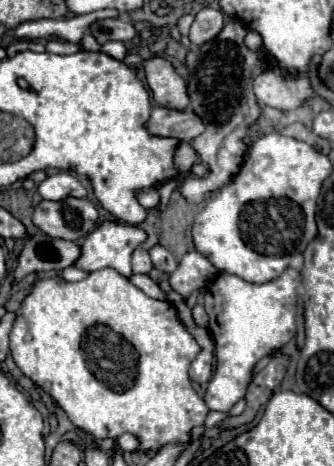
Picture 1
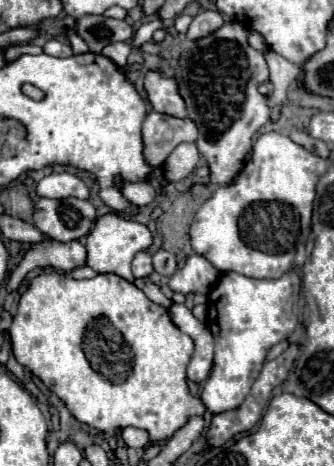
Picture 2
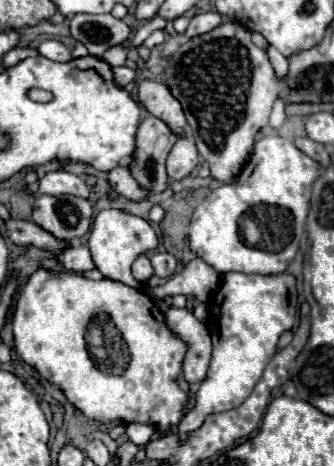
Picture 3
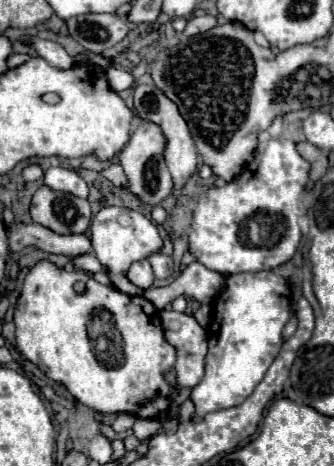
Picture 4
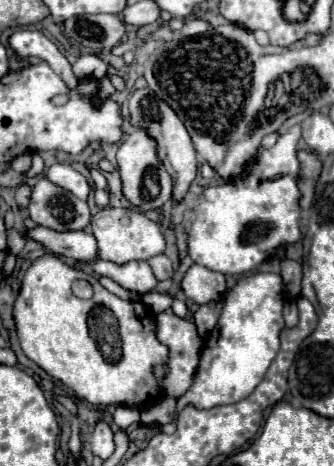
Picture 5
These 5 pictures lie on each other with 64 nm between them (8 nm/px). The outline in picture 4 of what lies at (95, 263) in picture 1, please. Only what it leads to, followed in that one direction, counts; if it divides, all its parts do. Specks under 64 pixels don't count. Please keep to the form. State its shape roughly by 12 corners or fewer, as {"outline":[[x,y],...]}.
{"outline":[[104,206],[92,252],[112,284],[140,296],[126,272],[162,248],[152,220]]}

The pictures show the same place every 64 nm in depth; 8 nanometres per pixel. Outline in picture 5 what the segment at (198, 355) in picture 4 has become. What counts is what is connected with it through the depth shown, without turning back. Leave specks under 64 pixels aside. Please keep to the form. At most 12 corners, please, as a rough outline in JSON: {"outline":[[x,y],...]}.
{"outline":[[156,316],[170,348],[164,394],[182,396],[194,382],[204,342],[192,320]]}

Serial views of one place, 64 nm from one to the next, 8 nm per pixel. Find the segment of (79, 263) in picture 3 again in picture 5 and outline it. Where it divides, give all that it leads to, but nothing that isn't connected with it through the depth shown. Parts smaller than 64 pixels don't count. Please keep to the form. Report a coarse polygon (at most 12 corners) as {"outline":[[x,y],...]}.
{"outline":[[94,260],[96,276],[122,288],[146,294],[158,280],[146,260],[112,264]]}

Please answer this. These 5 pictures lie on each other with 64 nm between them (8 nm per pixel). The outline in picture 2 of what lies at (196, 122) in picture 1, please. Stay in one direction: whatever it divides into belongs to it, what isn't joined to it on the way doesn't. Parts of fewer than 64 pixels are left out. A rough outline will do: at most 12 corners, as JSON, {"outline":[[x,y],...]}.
{"outline":[[152,110],[142,136],[146,162],[158,168],[160,166],[180,142],[194,142],[198,126]]}

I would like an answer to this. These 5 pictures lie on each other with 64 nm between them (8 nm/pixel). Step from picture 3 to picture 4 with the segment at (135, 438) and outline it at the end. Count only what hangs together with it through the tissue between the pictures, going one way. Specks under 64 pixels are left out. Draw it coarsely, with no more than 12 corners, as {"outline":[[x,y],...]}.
{"outline":[[138,418],[132,434],[146,442],[160,430],[158,420]]}

